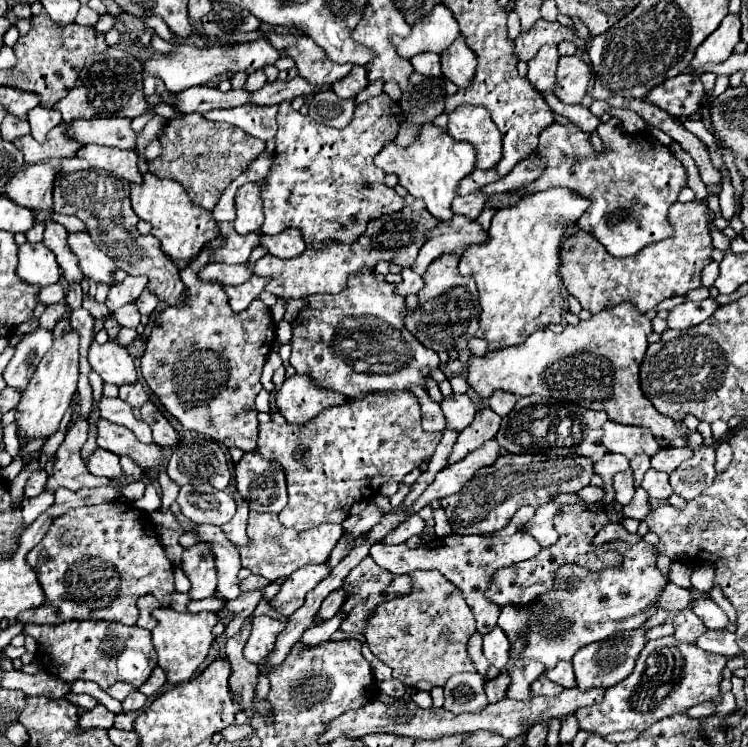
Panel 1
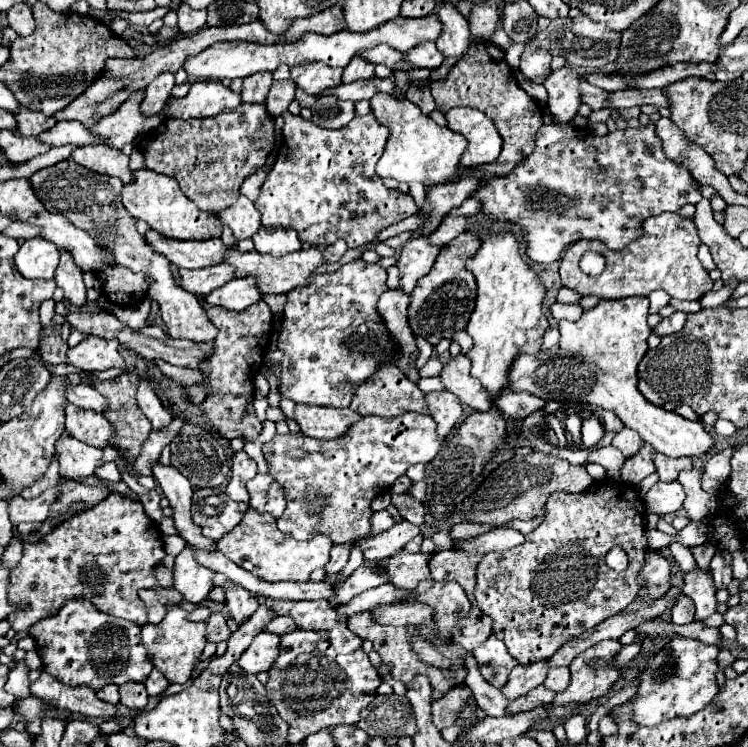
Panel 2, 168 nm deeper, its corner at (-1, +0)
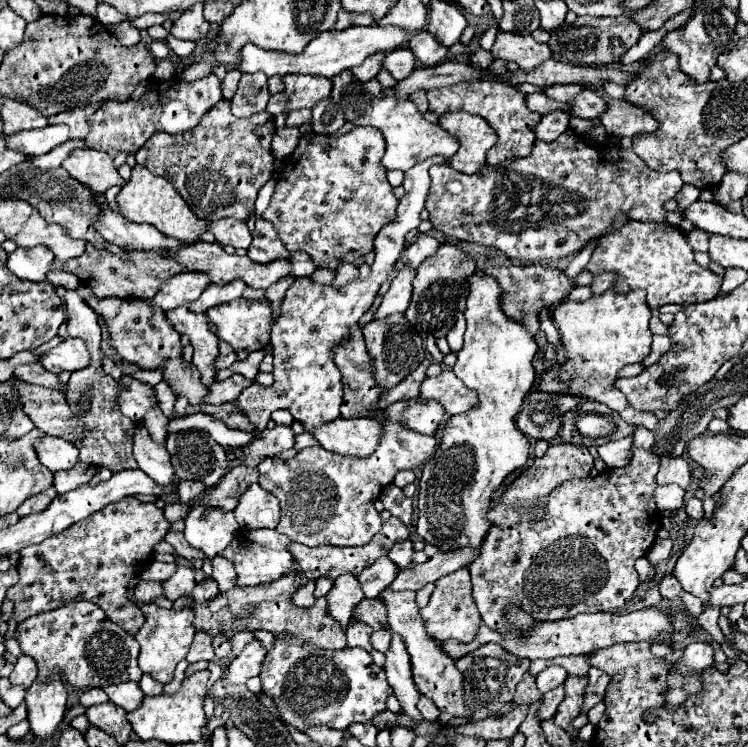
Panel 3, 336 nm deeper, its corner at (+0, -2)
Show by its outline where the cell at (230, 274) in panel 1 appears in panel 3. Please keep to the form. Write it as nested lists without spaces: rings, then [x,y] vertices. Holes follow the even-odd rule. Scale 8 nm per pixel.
[[[178,273],[178,275],[170,277],[168,281],[164,281],[160,285],[160,289],[154,295],[152,303],[162,307],[164,311],[174,309],[174,307],[182,305],[184,301],[186,303],[196,301],[208,283],[210,283],[208,275],[202,275],[202,273]]]

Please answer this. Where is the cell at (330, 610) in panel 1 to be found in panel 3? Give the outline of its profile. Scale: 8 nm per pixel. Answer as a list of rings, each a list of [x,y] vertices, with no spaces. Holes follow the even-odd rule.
[[[380,557],[380,559],[376,559],[376,563],[372,567],[364,569],[364,573],[358,577],[358,581],[360,581],[366,597],[374,599],[380,595],[382,589],[386,589],[392,583],[392,579],[396,579],[396,573],[398,573],[396,563],[392,563],[388,557]]]

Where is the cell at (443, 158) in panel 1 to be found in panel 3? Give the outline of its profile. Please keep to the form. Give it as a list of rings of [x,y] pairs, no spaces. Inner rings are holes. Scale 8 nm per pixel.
[[[342,71],[340,75],[334,75],[332,79],[332,101],[342,107],[344,117],[352,125],[372,125],[378,127],[386,139],[386,155],[382,159],[382,165],[386,169],[400,169],[408,171],[416,163],[442,155],[442,157],[452,157],[458,151],[458,141],[448,135],[438,123],[430,123],[424,119],[424,115],[416,109],[412,101],[400,99],[392,87],[382,87],[378,79],[370,79],[366,83],[360,83],[354,79],[352,71]]]

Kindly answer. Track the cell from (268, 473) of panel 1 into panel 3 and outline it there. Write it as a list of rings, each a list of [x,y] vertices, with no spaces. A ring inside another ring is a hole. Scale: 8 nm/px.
[[[254,483],[242,497],[238,507],[234,509],[234,517],[242,529],[276,529],[280,521],[278,499],[266,493],[258,483]]]

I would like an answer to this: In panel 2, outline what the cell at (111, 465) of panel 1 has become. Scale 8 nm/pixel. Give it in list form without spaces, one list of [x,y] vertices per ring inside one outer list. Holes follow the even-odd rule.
[[[73,437],[59,439],[55,445],[55,453],[59,455],[59,471],[63,477],[85,477],[93,475],[97,467],[103,463],[103,449],[85,445]]]

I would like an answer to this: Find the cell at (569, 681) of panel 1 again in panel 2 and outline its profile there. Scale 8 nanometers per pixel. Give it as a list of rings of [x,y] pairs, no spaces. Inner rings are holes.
[[[562,666],[557,667],[557,669],[551,669],[549,675],[547,675],[547,679],[545,679],[545,687],[551,689],[551,691],[555,691],[555,693],[565,691],[569,687],[569,677],[571,677],[569,667]]]

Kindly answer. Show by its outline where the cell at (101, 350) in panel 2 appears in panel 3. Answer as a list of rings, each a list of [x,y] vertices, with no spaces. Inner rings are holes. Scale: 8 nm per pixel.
[[[66,337],[60,345],[52,347],[48,353],[40,357],[44,369],[60,373],[60,371],[78,371],[88,367],[88,349],[82,339]]]

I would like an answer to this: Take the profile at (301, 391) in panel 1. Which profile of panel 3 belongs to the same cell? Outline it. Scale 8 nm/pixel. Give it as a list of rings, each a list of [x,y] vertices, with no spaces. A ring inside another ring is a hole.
[[[336,419],[312,431],[312,435],[320,441],[320,445],[328,451],[364,459],[376,451],[380,445],[382,423],[376,419]]]

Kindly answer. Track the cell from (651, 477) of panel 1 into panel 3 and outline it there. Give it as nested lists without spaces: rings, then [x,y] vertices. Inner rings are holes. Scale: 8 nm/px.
[[[666,485],[666,487],[656,487],[654,491],[654,501],[658,509],[680,509],[684,503],[684,489],[676,485]]]

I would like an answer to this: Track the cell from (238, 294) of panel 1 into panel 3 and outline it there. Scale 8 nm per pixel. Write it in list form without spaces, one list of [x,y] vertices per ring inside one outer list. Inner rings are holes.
[[[236,279],[232,283],[226,283],[226,285],[208,285],[202,295],[190,303],[190,309],[194,313],[206,313],[210,307],[216,307],[216,305],[224,305],[224,303],[230,303],[234,299],[240,299],[242,293],[246,289],[246,283]]]

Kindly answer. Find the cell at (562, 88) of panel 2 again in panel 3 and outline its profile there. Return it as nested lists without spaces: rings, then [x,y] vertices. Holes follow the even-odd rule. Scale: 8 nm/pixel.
[[[554,111],[554,113],[542,115],[540,123],[536,123],[536,127],[532,127],[532,131],[534,131],[536,139],[550,143],[568,129],[568,121],[570,119],[568,119],[566,111]]]

